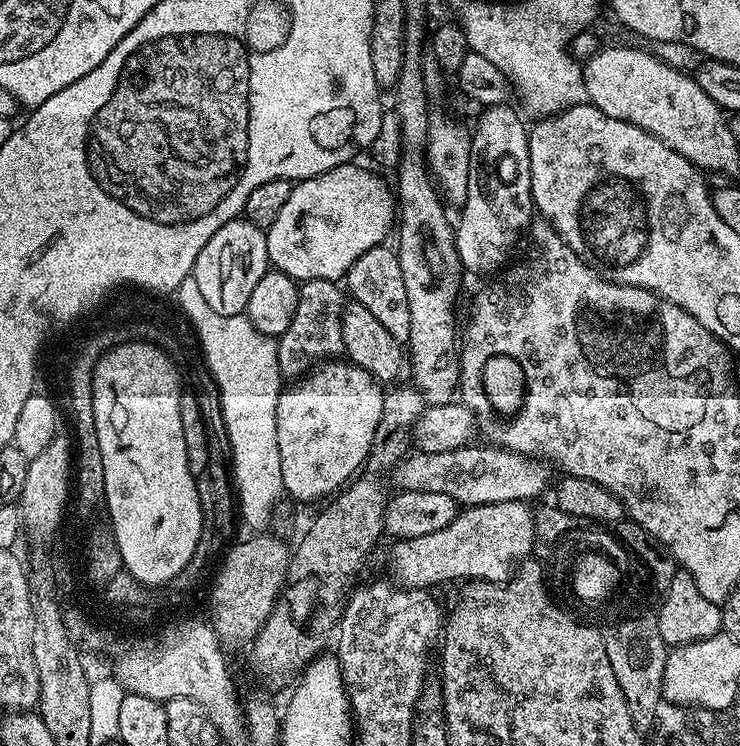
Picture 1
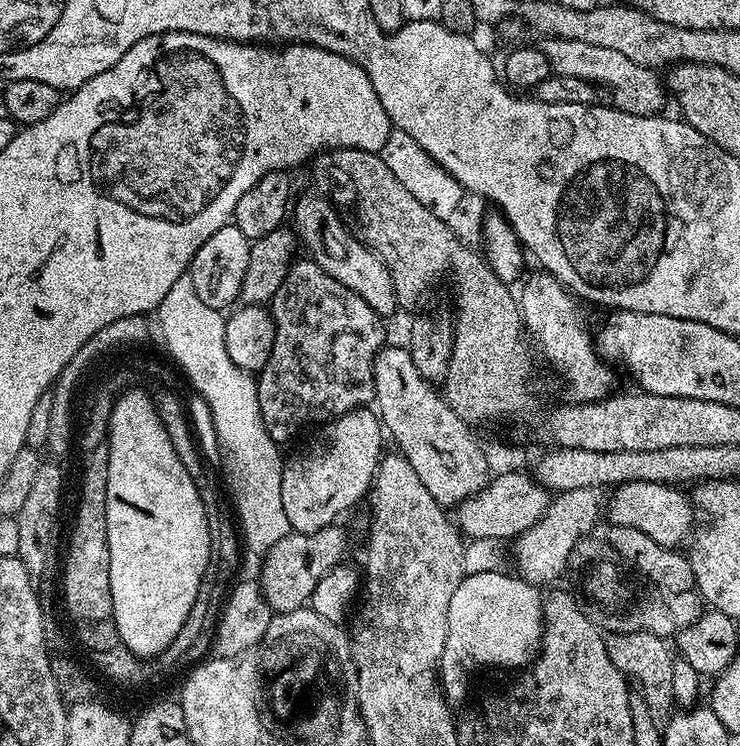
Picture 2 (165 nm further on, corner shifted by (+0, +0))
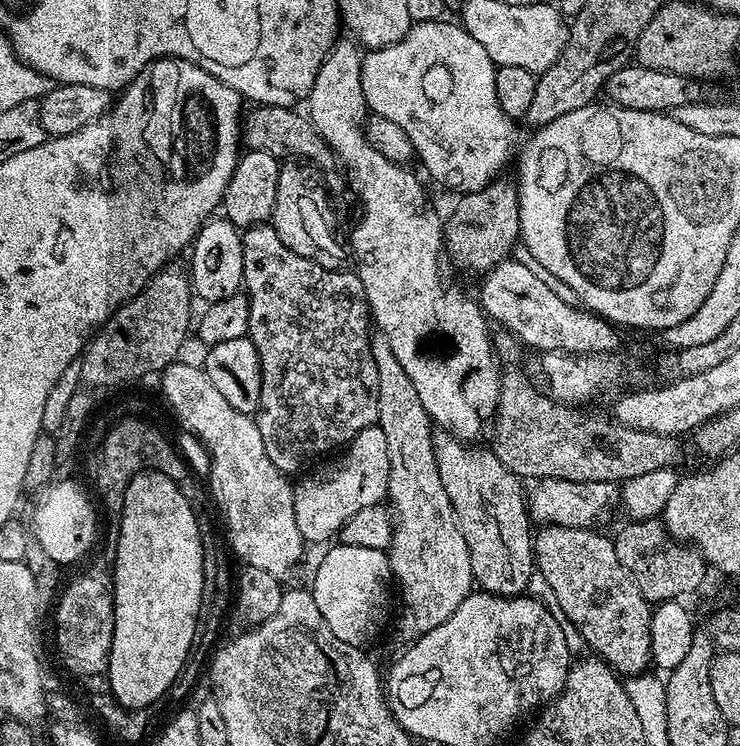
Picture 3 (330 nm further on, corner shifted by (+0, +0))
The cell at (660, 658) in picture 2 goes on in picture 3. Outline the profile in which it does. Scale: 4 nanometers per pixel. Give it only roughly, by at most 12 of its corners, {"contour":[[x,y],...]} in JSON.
{"contour":[[543,525],[534,568],[621,677],[649,671],[654,608],[611,535]]}

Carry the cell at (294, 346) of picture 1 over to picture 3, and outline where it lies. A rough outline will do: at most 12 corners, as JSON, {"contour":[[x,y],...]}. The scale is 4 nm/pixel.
{"contour":[[243,229],[254,419],[278,471],[379,421],[368,299]]}

